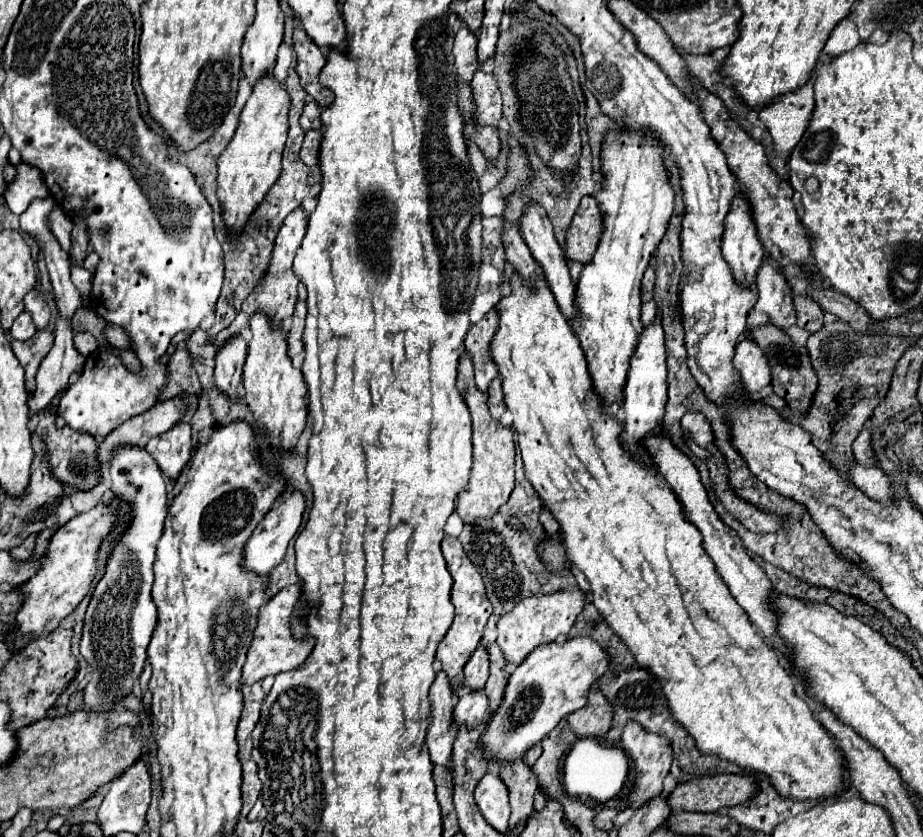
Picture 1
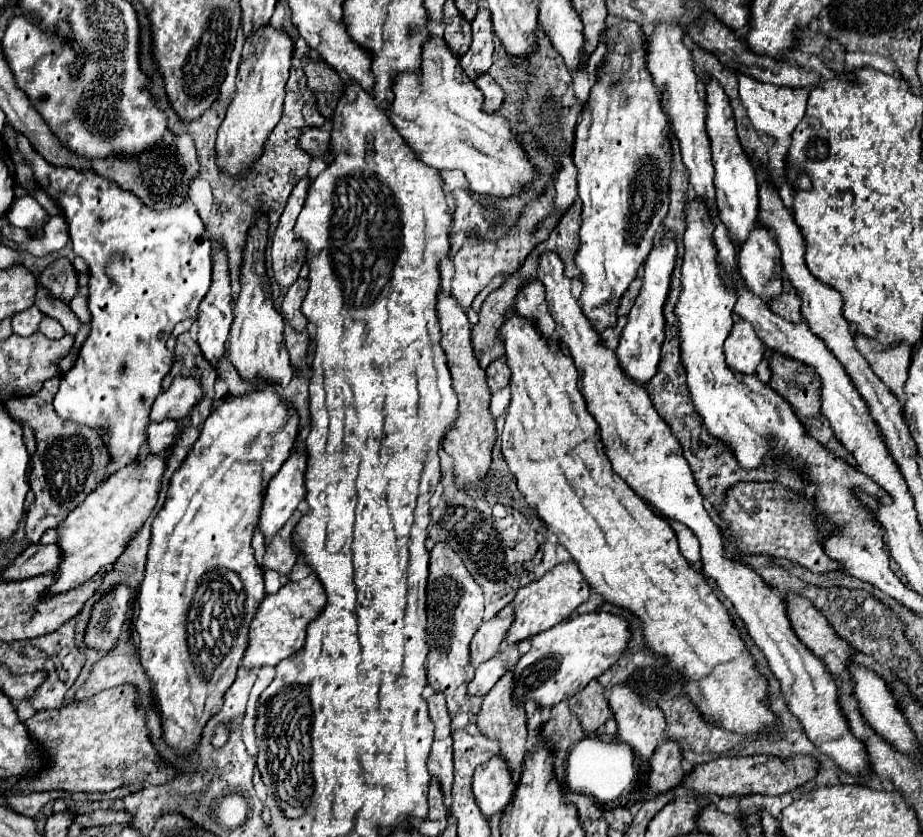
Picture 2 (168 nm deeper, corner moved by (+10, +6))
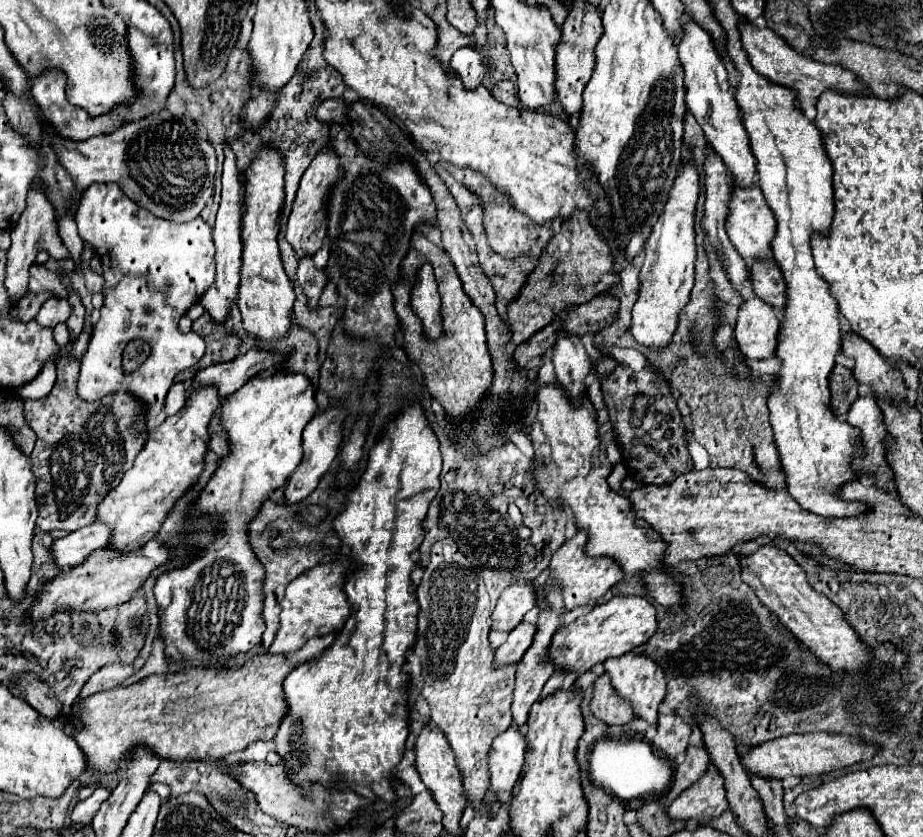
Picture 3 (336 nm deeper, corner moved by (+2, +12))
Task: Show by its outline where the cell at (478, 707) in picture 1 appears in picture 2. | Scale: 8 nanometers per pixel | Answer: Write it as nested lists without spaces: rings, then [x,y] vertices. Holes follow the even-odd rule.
[[[516,644],[514,646],[506,646],[506,652],[502,656],[494,656],[490,660],[486,660],[482,666],[476,668],[476,674],[468,686],[468,694],[472,696],[482,696],[486,694],[496,682],[498,678],[510,668],[514,666],[518,660],[518,650]]]

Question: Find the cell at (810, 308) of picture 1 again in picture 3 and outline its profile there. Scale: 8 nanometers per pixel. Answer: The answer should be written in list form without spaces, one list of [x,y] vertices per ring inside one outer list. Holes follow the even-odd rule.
[[[772,258],[754,260],[748,270],[754,294],[764,302],[782,308],[786,304],[786,282],[778,264]]]

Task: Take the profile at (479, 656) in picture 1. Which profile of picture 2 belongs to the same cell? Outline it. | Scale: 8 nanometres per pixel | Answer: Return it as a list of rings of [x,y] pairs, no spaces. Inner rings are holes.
[[[496,616],[488,622],[482,622],[482,626],[478,628],[478,632],[470,642],[470,662],[474,668],[486,662],[486,658],[492,658],[496,654],[496,650],[504,642],[504,634],[508,632],[510,622],[512,622],[512,616],[508,618]]]

